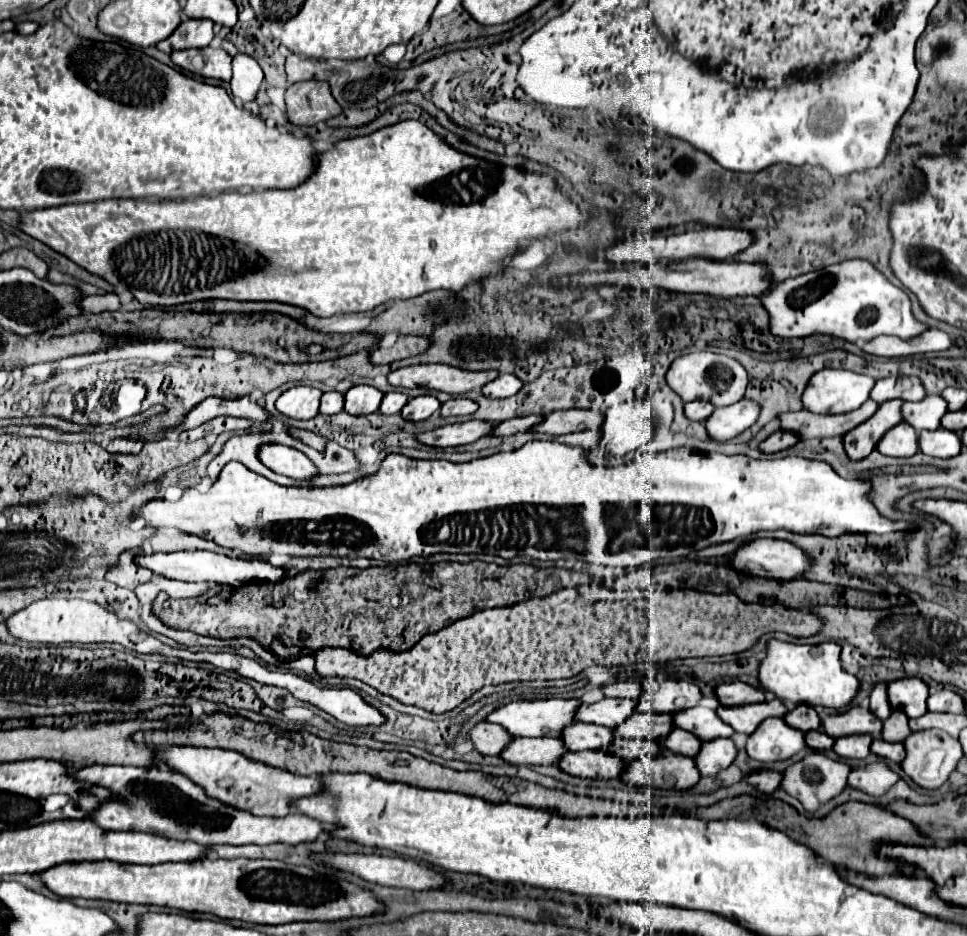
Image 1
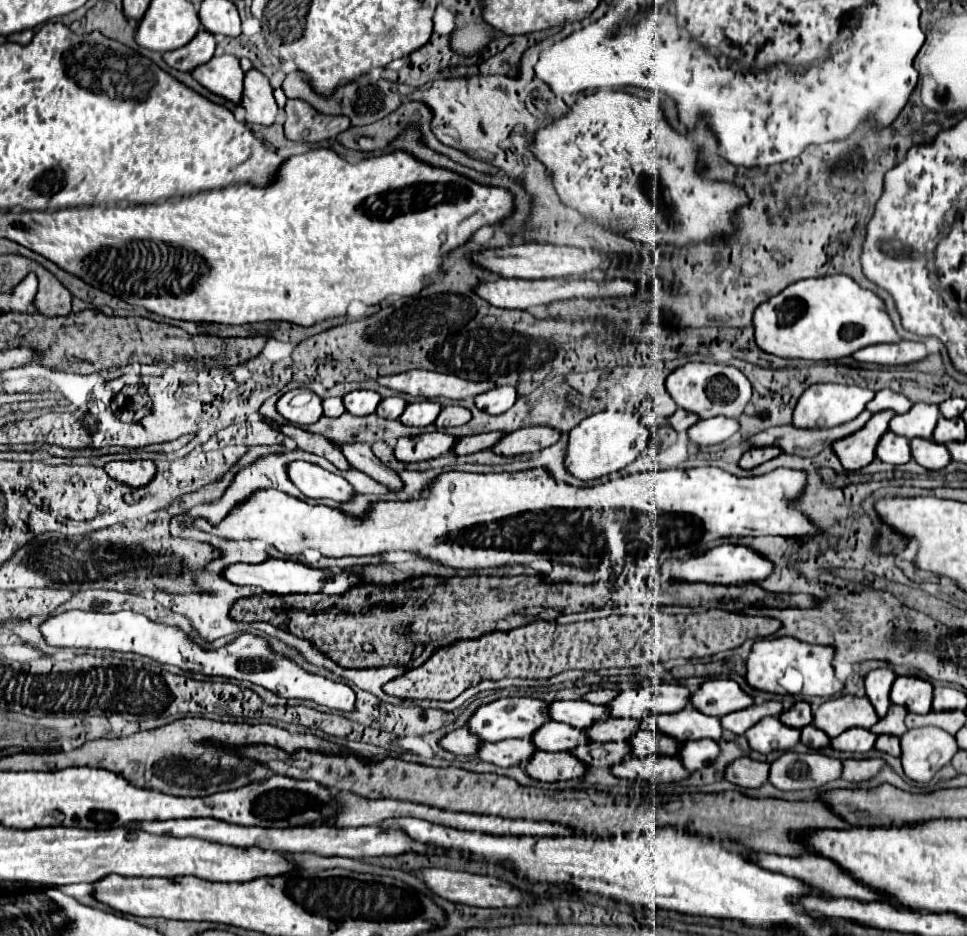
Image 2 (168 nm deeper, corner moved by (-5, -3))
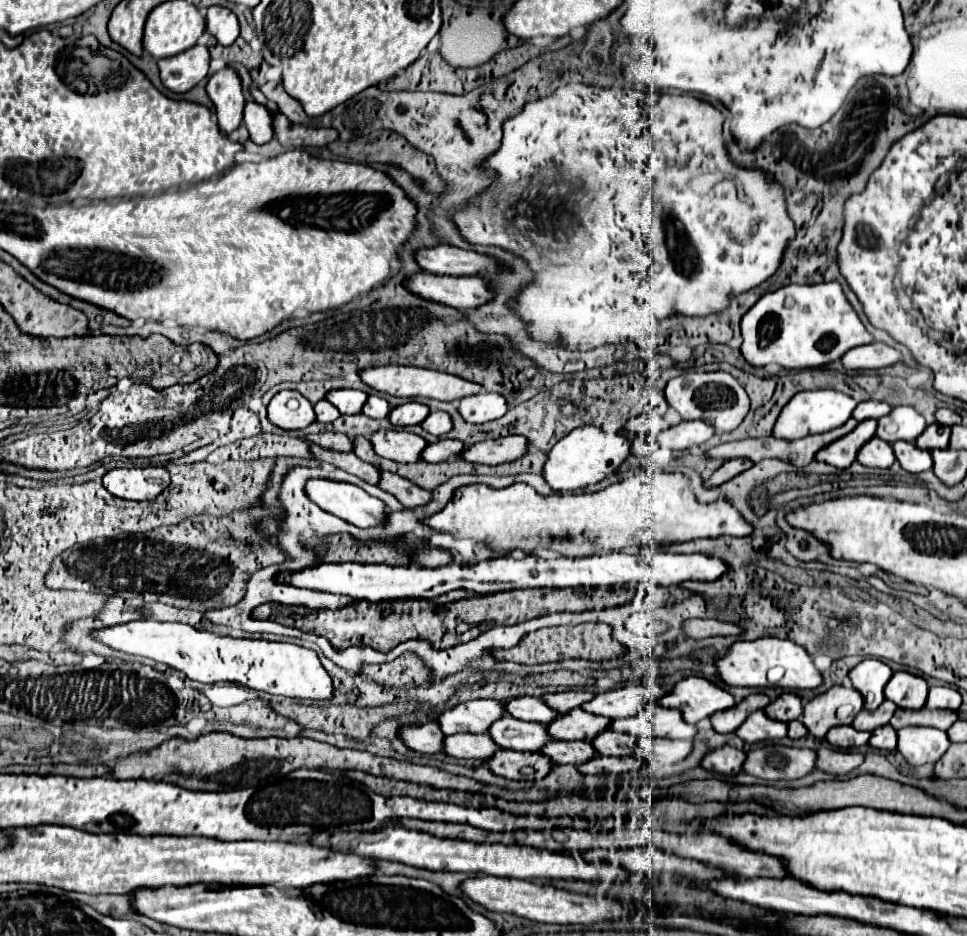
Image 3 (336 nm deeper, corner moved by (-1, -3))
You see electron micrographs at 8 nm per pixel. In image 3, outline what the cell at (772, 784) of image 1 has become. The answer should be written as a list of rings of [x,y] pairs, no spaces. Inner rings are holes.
[[[720,747],[712,753],[708,753],[702,759],[702,767],[708,771],[716,771],[718,775],[724,777],[734,777],[738,773],[742,773],[742,763],[746,761],[746,753],[738,751],[734,747]]]

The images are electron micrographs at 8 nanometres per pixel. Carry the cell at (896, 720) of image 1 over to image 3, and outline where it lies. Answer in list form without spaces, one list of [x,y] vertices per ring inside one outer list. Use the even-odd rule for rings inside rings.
[[[884,701],[876,711],[866,711],[866,709],[862,709],[860,715],[854,719],[852,725],[854,725],[858,731],[874,731],[874,729],[886,725],[886,723],[892,719],[894,711],[896,711],[896,705],[894,705],[892,701]]]

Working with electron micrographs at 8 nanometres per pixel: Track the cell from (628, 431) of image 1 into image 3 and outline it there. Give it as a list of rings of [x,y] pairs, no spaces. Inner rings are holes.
[[[596,425],[578,427],[552,447],[544,465],[544,477],[554,491],[574,491],[602,481],[604,477],[614,473],[628,455],[632,455],[632,441],[626,435],[610,433]]]

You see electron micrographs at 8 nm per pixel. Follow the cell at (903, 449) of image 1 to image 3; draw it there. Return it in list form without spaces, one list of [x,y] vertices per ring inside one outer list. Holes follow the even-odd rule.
[[[872,437],[858,453],[858,461],[866,467],[880,467],[880,469],[888,469],[896,457],[894,457],[894,451],[892,451],[892,445],[878,439],[878,437]]]

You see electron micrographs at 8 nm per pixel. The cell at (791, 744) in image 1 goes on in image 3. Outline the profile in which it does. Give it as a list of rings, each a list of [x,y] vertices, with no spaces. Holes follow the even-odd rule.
[[[754,711],[754,715],[750,715],[746,719],[746,723],[742,723],[742,727],[738,727],[736,735],[740,739],[744,739],[746,743],[760,743],[760,741],[768,741],[768,739],[782,739],[786,737],[786,723],[778,723],[770,717],[766,717],[764,711]]]

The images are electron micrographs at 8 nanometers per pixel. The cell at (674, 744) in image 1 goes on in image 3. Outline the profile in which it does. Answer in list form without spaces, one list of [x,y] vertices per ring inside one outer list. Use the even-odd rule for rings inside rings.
[[[606,729],[604,733],[600,733],[598,737],[594,737],[590,741],[594,745],[594,749],[600,755],[612,755],[612,757],[624,757],[624,755],[634,755],[636,751],[636,737],[628,735],[628,733],[618,733],[618,731],[610,731]]]

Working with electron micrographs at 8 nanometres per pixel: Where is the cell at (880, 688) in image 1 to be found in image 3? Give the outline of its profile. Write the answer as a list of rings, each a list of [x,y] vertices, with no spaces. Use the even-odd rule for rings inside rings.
[[[864,659],[850,671],[850,681],[864,697],[864,709],[876,711],[884,701],[884,687],[892,677],[892,669],[880,659]]]

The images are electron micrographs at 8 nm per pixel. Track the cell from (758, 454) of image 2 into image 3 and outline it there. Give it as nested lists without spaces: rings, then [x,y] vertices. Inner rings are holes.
[[[730,459],[730,461],[724,461],[724,465],[714,471],[714,475],[710,477],[708,485],[720,485],[724,481],[730,481],[732,477],[736,477],[738,473],[750,469],[754,463],[750,463],[750,459]]]

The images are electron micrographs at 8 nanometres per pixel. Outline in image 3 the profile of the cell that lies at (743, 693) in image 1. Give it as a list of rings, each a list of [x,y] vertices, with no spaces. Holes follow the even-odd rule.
[[[688,677],[674,687],[674,707],[682,711],[686,723],[698,723],[716,711],[734,707],[734,697],[716,683],[702,677]]]

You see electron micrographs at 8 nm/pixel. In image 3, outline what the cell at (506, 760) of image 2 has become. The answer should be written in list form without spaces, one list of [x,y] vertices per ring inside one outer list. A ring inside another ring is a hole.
[[[450,735],[444,739],[444,753],[466,759],[490,759],[500,747],[488,735]]]

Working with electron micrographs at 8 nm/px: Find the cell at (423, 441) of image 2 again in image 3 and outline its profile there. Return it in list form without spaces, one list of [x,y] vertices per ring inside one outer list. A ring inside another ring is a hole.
[[[392,429],[370,435],[370,441],[380,457],[396,463],[416,463],[428,445],[420,435]]]

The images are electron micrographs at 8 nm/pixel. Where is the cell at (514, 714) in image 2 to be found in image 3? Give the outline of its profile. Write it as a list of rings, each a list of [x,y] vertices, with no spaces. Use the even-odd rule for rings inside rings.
[[[478,699],[456,705],[450,711],[444,711],[438,717],[440,729],[444,735],[456,733],[486,733],[486,727],[494,723],[494,719],[506,717],[506,701],[494,699]]]

